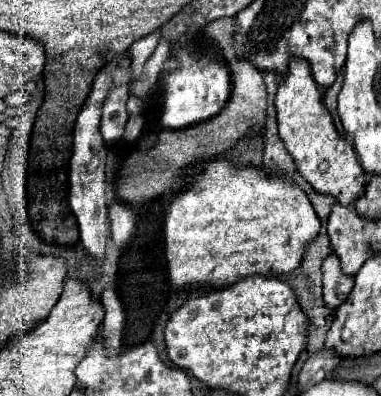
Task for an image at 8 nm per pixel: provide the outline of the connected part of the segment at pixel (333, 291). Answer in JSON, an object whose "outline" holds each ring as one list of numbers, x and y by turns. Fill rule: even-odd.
{"outline":[[331,254,323,264,323,294,325,294,325,306,335,310,339,304,345,302,353,288,355,280,351,276,345,276,339,266,339,258]]}

